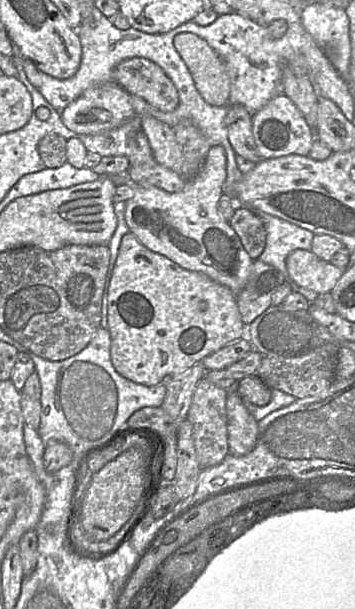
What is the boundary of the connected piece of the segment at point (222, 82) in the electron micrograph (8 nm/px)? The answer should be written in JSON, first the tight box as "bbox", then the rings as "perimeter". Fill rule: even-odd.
{"bbox":[174,33,230,106],"perimeter":[[[193,33],[178,34],[174,46],[189,68],[203,99],[212,106],[228,105],[230,79],[218,53]]]}

